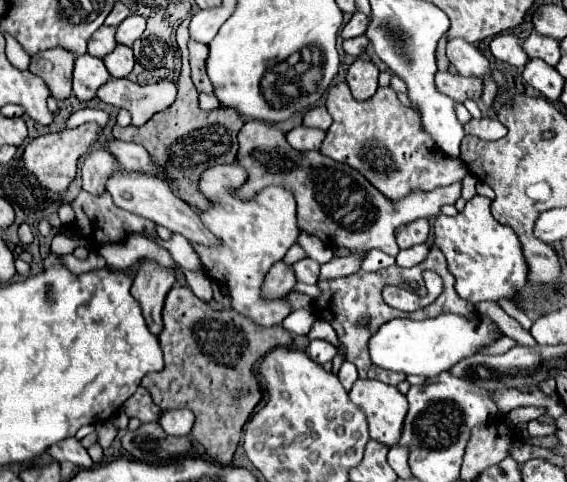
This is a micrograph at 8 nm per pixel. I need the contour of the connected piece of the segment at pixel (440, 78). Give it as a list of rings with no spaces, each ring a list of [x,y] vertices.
[[[437,71],[435,75],[435,87],[439,93],[451,97],[457,103],[463,103],[467,99],[477,101],[481,97],[483,91],[483,83],[481,79],[471,79],[471,77],[463,77],[463,75],[453,75],[449,71]]]

